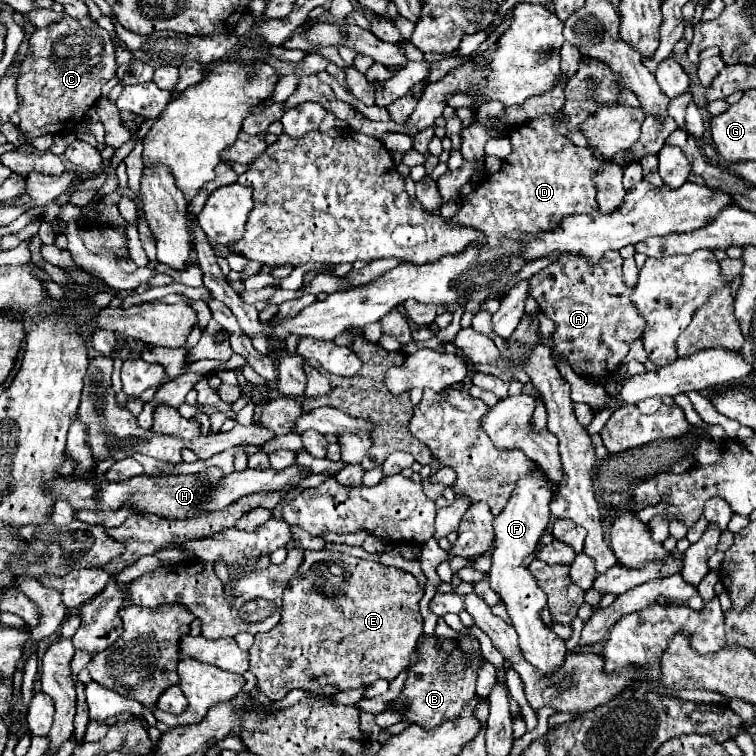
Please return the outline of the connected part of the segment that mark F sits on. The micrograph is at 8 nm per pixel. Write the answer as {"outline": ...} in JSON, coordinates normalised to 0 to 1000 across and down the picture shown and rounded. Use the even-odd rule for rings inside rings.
{"outline":[[[714,623],[690,631],[664,679],[653,687],[653,705],[656,705],[656,724],[651,729],[651,750],[646,755],[648,776],[664,790],[667,800],[672,803],[672,813],[677,819],[680,832],[688,843],[688,858],[693,872],[706,880],[712,888],[725,890],[743,880],[749,866],[746,848],[717,821],[714,811],[722,803],[722,784],[712,774],[709,763],[701,758],[693,742],[706,731],[717,705],[728,692],[728,663],[733,657],[733,647],[728,634]]]}

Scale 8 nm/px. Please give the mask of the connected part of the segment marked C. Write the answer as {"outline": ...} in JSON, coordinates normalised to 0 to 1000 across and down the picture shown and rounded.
{"outline":[[[87,20],[77,30],[48,38],[21,104],[21,120],[32,131],[32,139],[24,144],[24,168],[34,187],[63,176],[98,176],[114,147],[130,134],[135,112],[151,99],[151,60],[140,38],[124,28],[98,28]]]}

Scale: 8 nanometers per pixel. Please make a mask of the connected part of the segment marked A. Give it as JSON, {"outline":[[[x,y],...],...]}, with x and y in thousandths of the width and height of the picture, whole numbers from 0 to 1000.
{"outline":[[[817,332],[802,335],[791,348],[780,348],[772,337],[743,335],[728,353],[701,369],[701,390],[735,430],[730,443],[735,467],[746,470],[759,493],[780,507],[817,491],[833,454],[849,446],[854,430],[833,398],[833,380],[823,372],[823,340]]]}

